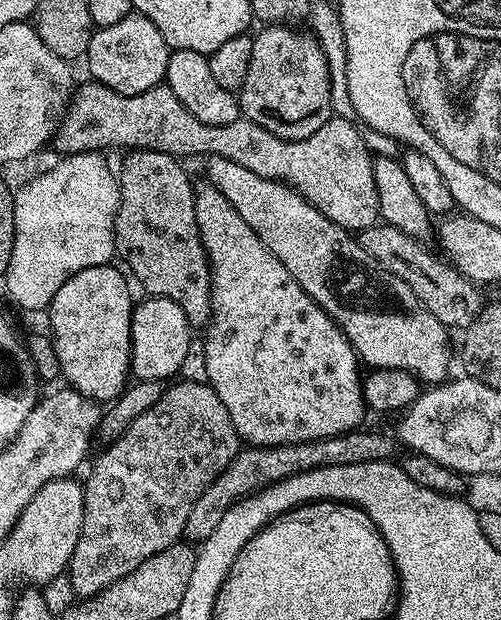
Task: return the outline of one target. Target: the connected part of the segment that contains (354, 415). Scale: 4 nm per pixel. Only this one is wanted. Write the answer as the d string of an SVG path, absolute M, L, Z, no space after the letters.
M211 184L195 190L197 225L211 267L211 320L203 341L206 384L225 403L240 442L251 447L292 445L349 433L364 424L359 354L321 306L285 271L241 215Z

